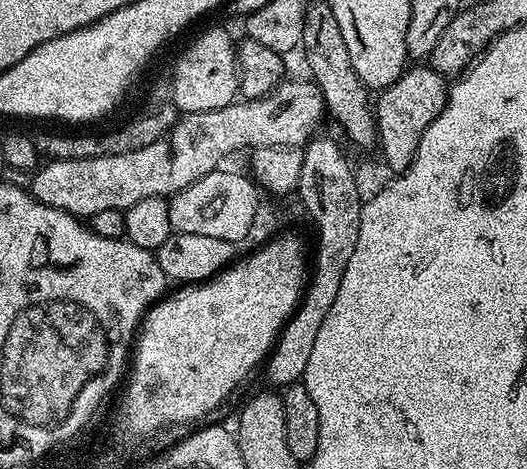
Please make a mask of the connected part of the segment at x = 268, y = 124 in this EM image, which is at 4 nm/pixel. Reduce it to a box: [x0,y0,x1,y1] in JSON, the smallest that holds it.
[29,80,325,219]

